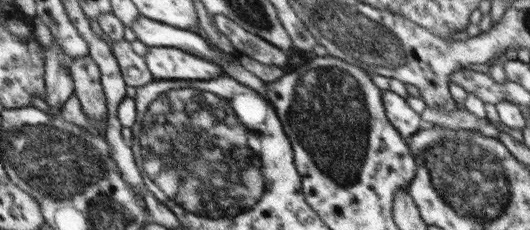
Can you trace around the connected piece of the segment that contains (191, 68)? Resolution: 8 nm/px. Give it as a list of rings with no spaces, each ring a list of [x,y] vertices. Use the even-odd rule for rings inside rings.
[[[149,47],[144,56],[152,79],[212,79],[222,69],[206,59],[175,47]]]

